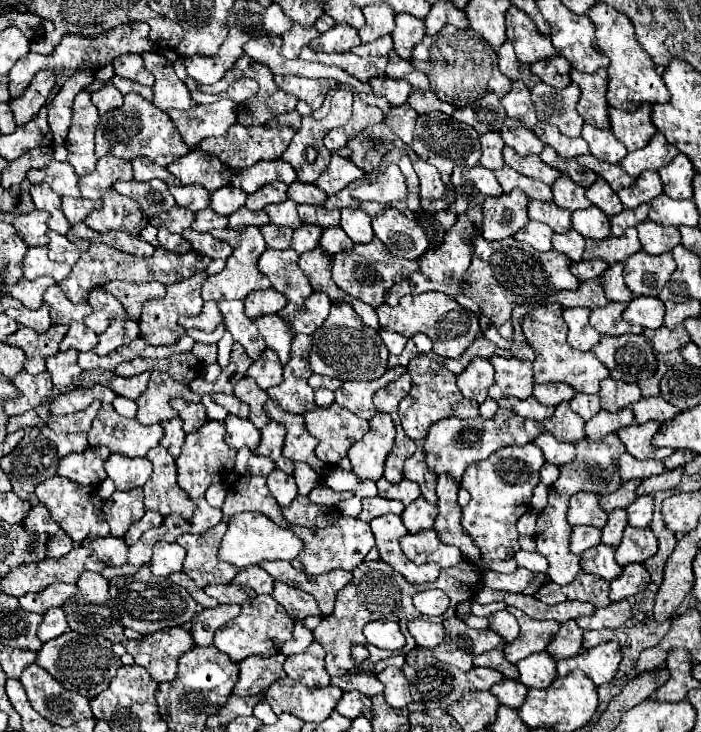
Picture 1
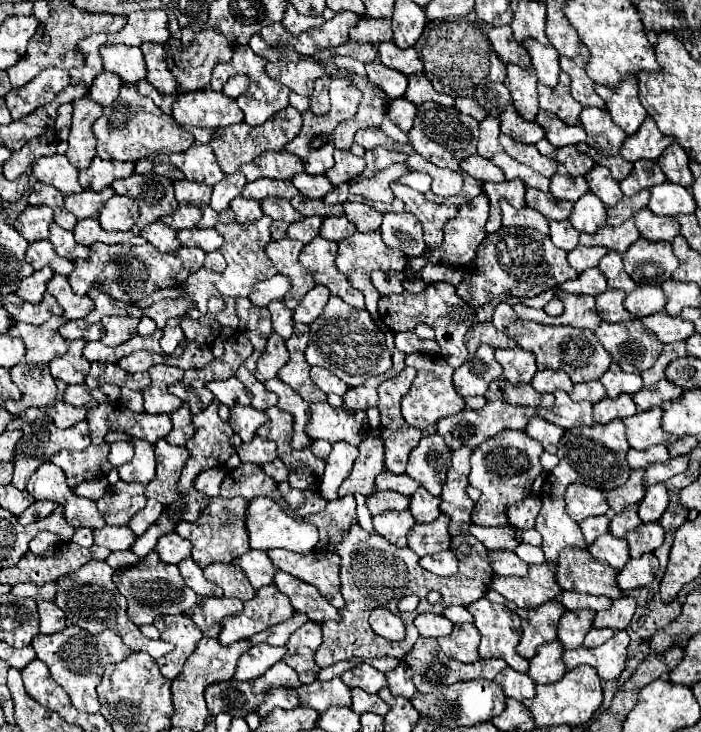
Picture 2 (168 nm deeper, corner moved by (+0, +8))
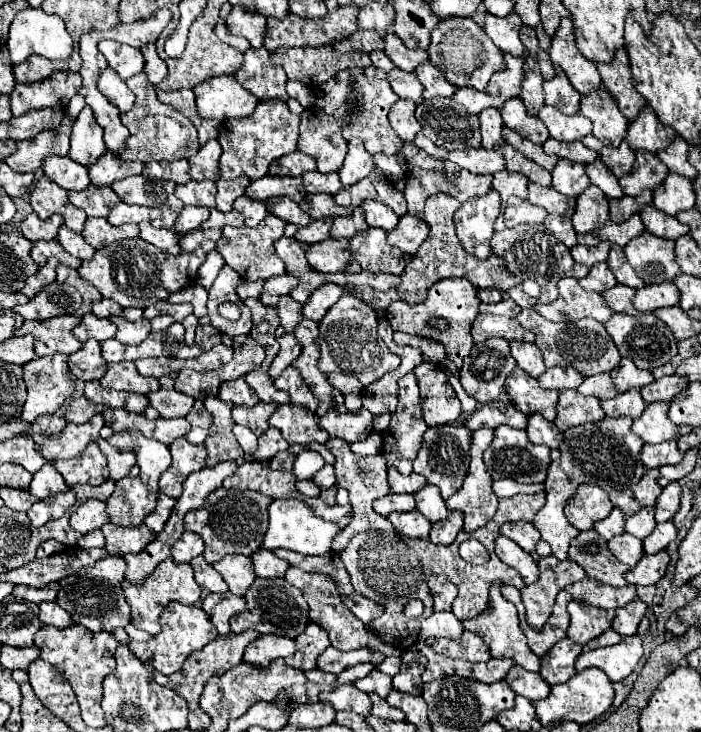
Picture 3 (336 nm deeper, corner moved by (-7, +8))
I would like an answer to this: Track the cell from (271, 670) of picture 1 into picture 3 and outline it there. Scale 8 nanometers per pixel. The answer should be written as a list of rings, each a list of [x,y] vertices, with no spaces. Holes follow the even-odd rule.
[[[266,634],[246,648],[244,662],[254,666],[254,668],[268,668],[274,660],[292,656],[294,650],[296,650],[294,640],[290,640],[286,636]]]

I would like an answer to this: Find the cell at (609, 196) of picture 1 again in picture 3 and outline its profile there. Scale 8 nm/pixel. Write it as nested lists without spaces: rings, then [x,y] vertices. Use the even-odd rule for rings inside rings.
[[[596,160],[592,164],[586,164],[586,174],[594,186],[598,186],[608,198],[622,198],[624,192],[618,184],[618,178],[608,170],[608,166],[602,160]]]

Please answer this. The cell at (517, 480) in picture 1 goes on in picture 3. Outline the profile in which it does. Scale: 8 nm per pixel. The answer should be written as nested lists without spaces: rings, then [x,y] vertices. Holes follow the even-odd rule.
[[[498,426],[494,430],[492,444],[484,452],[484,464],[486,464],[492,480],[512,478],[520,484],[536,484],[536,482],[544,482],[544,478],[546,478],[546,470],[550,464],[550,448],[532,444],[528,440],[526,430],[516,430],[510,426]]]

